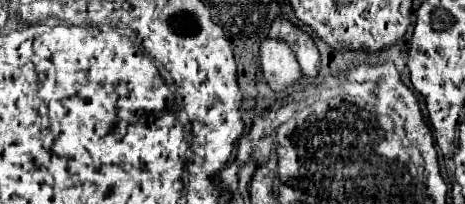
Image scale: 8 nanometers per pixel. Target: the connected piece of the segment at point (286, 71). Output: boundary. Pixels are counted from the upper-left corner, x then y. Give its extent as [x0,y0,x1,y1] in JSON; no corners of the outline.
[260,39,302,93]

